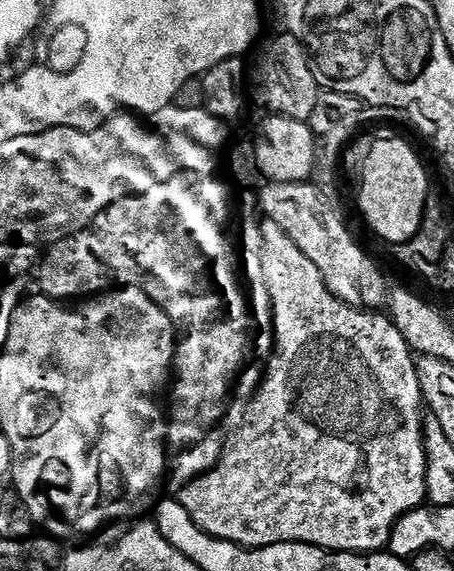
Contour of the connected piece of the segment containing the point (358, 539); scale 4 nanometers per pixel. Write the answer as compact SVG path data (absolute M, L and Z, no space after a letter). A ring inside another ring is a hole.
M193 173L173 175L162 183L130 193L134 195L127 194L111 207L105 207L81 231L63 235L49 244L47 251L50 252L41 256L36 271L37 290L49 299L74 301L117 287L139 287L170 318L170 326L176 332L176 342L172 386L169 388L168 426L164 431L169 455L169 494L177 503L184 505L184 509L188 509L192 521L196 521L205 535L252 551L301 545L343 555L385 552L390 545L394 524L410 511L419 510L428 499L428 456L422 419L424 400L415 352L410 350L393 319L370 309L349 307L347 303L339 301L326 287L316 265L312 265L312 261L308 261L308 257L296 249L292 240L281 233L266 236L258 224L259 216L241 211L229 185L218 178Z

